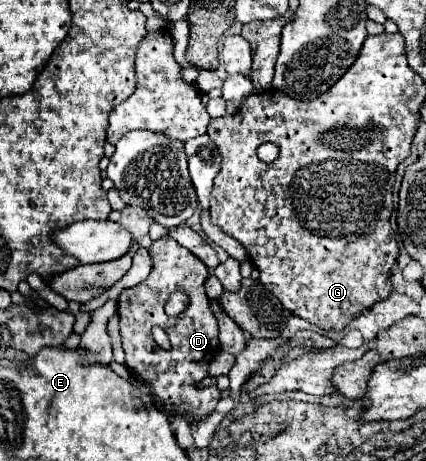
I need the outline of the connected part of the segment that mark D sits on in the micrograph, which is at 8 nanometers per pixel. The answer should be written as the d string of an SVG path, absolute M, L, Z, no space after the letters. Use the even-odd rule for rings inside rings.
M169 236L155 240L149 248L153 270L137 286L127 288L119 296L119 318L121 318L121 336L125 348L125 366L129 372L151 388L153 402L161 406L167 416L185 414L191 420L203 420L215 412L215 406L221 398L217 386L197 390L193 384L209 376L209 362L219 354L219 330L213 310L209 308L209 298L205 294L205 280L209 276L207 266L187 252L187 248L175 244ZM183 290L189 294L191 302L185 312L179 316L165 314L165 302L171 292ZM153 326L159 326L167 332L171 348L163 350L153 340Z

